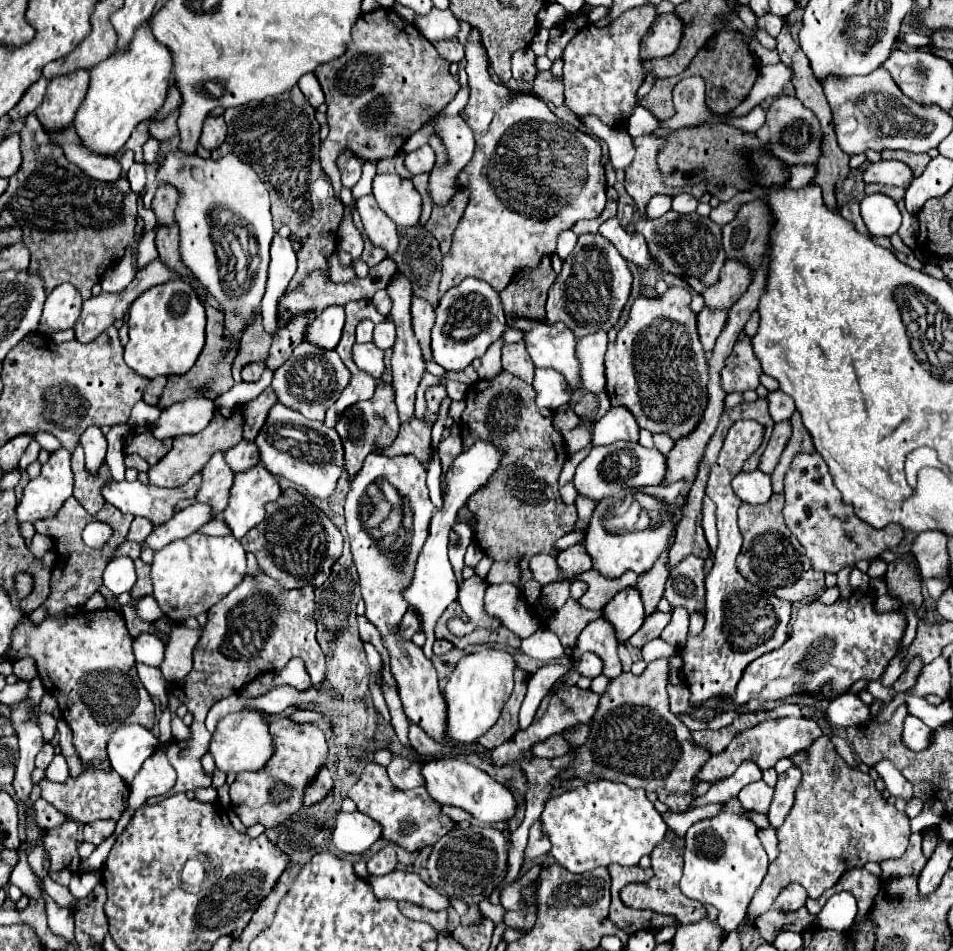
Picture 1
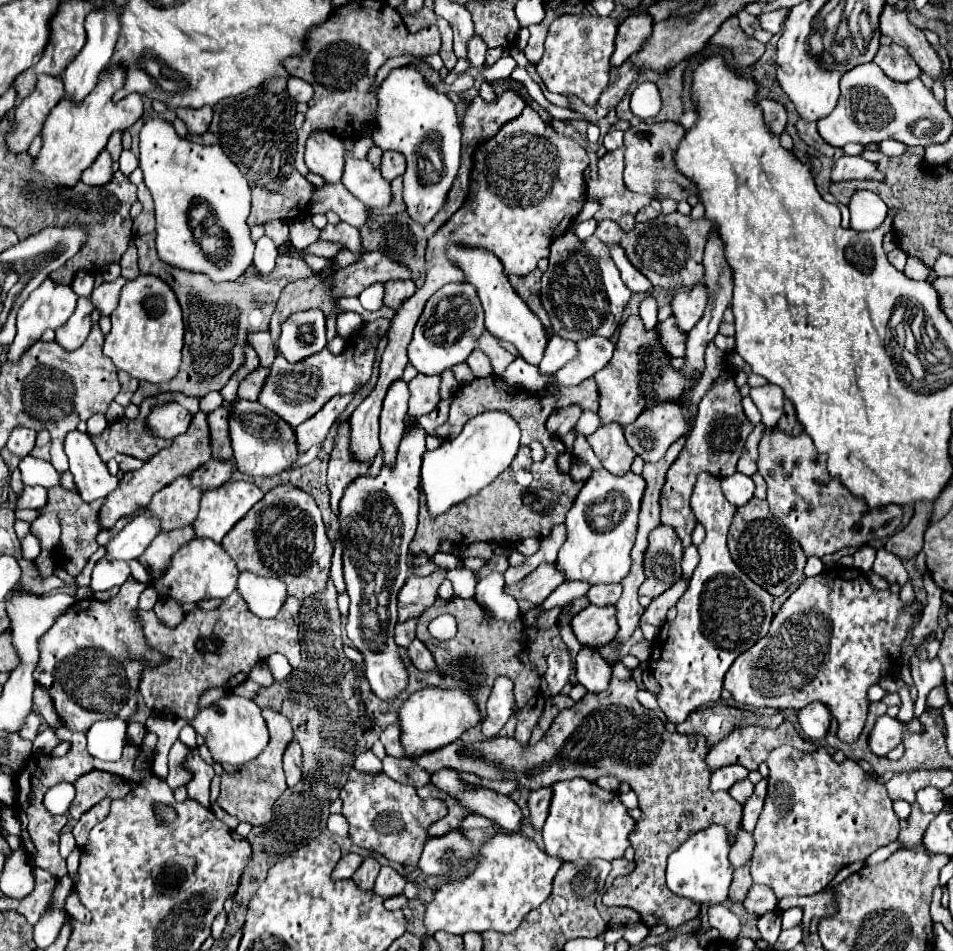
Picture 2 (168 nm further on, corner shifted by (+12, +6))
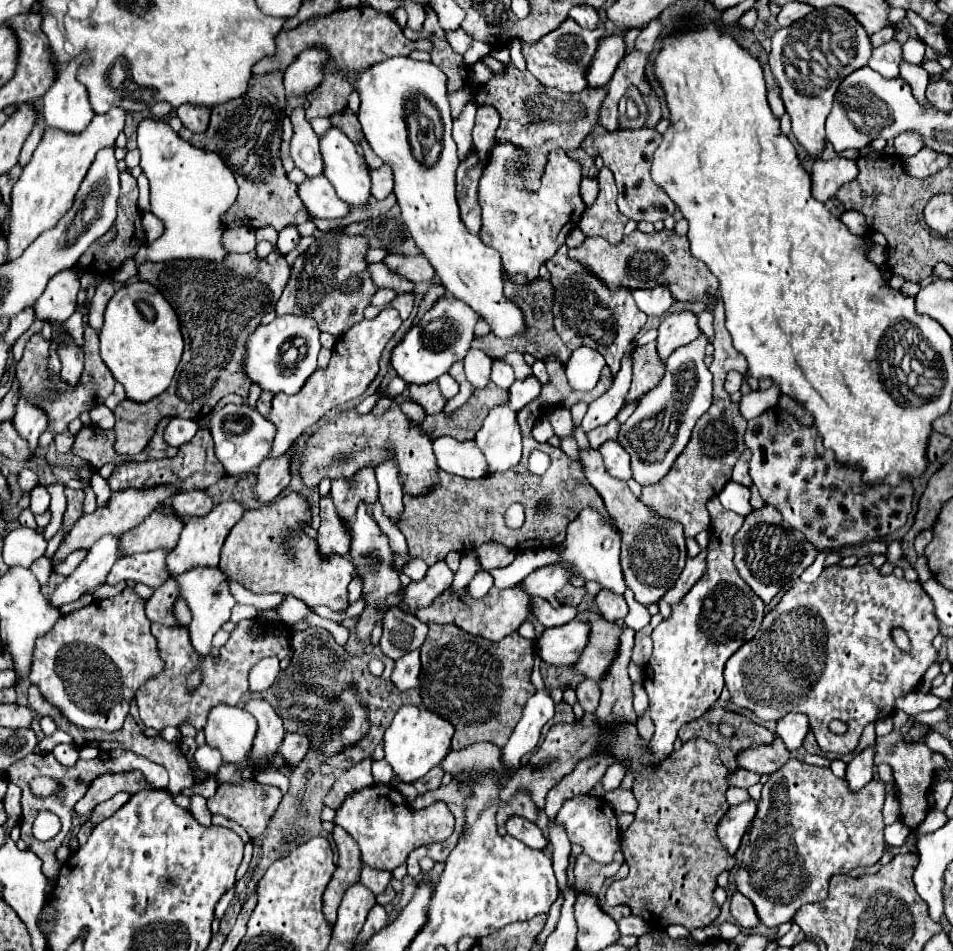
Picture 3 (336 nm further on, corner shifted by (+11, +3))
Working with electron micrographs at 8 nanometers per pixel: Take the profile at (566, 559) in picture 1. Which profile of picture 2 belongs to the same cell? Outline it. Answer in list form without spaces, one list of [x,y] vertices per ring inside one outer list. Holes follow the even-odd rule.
[[[545,562],[517,584],[507,586],[507,592],[517,598],[521,612],[525,612],[539,606],[561,582],[565,582],[565,578],[559,574],[559,570],[555,570],[555,562]]]

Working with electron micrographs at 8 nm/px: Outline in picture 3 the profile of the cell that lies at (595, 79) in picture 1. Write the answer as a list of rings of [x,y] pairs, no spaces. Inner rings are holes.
[[[566,19],[558,29],[544,35],[538,43],[530,45],[522,42],[522,54],[526,59],[526,69],[546,87],[554,87],[568,93],[580,93],[586,89],[586,69],[590,65],[590,59],[598,47],[598,41],[604,33],[604,25],[598,29],[582,29],[576,21]]]

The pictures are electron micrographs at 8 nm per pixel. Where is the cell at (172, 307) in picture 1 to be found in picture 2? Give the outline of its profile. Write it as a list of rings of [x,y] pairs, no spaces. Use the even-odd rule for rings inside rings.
[[[137,276],[121,288],[119,306],[111,314],[113,328],[105,336],[103,354],[113,360],[119,370],[125,370],[137,380],[153,384],[171,380],[181,364],[183,350],[183,312],[175,298],[175,292],[165,286],[161,278]]]

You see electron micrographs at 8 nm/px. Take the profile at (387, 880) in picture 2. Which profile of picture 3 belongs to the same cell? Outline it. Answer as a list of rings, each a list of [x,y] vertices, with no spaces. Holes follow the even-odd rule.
[[[362,865],[358,883],[360,883],[360,885],[366,885],[374,895],[378,895],[378,893],[382,893],[382,891],[386,889],[390,877],[392,877],[390,871],[384,871],[384,869],[372,869],[372,867],[368,867],[368,865]]]

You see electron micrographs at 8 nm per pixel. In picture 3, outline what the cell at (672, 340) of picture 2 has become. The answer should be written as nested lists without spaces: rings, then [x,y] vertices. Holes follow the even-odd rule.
[[[656,343],[636,347],[632,355],[632,385],[624,405],[640,401],[650,389],[654,389],[664,375],[664,363],[658,357]]]

